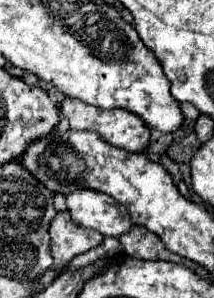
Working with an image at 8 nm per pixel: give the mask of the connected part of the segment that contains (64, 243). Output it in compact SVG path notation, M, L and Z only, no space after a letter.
M67 210L57 212L57 216L51 222L49 234L51 234L51 254L55 260L53 268L67 266L73 256L83 254L103 242L101 234L95 234L93 230L87 230L71 222Z

